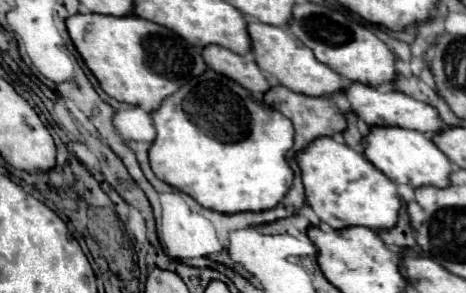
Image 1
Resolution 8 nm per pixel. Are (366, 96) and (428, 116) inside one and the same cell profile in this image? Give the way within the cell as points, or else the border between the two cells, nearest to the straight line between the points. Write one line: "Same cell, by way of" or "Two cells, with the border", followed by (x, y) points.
Same cell, by way of (419, 108)

